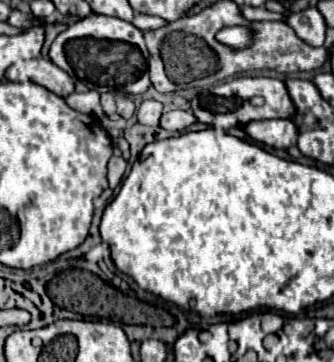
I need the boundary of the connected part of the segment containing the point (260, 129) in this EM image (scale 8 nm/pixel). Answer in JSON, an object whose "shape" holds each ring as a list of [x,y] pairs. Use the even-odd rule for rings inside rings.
{"shape":[[[261,120],[261,122],[251,122],[245,126],[245,132],[267,146],[287,150],[291,146],[297,146],[299,130],[291,120]]]}

